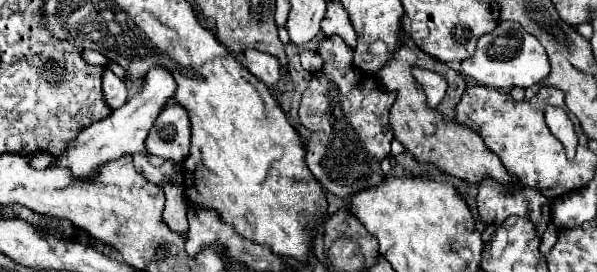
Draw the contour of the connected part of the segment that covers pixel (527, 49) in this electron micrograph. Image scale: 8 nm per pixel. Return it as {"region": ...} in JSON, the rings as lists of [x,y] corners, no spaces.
{"region":[[[500,21],[492,33],[478,39],[476,53],[460,63],[460,73],[478,81],[480,85],[494,89],[526,89],[540,83],[550,73],[550,61],[540,41],[534,35],[526,33],[526,29],[522,29],[520,23]]]}

